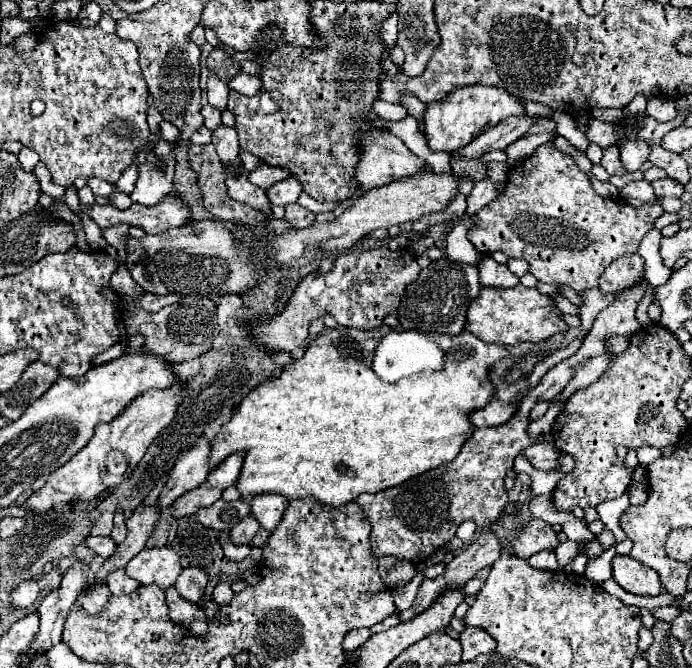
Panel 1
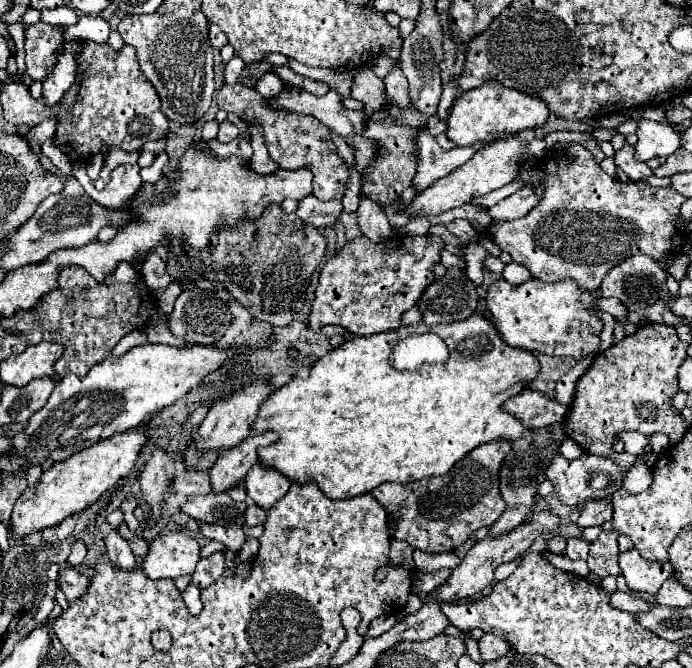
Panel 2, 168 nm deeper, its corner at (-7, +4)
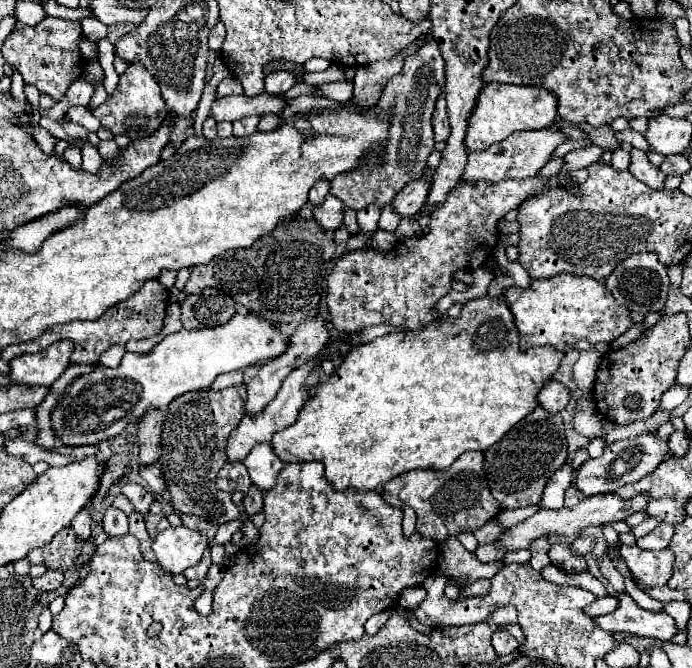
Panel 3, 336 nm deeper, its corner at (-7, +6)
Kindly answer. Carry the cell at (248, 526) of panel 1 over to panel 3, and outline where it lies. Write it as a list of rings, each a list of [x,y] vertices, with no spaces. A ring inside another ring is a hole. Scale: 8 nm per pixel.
[[[255,486],[249,488],[249,492],[245,494],[243,498],[243,508],[245,508],[245,514],[247,516],[255,516],[263,510],[263,492],[257,490]]]

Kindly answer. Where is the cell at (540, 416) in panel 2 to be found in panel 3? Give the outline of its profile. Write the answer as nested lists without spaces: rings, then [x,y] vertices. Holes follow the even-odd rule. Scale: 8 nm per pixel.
[[[549,380],[537,394],[537,402],[541,408],[545,408],[547,412],[561,412],[567,402],[569,402],[569,388],[565,388],[563,384]]]

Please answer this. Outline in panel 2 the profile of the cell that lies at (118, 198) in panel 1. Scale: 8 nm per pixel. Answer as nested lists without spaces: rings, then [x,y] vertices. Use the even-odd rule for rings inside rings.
[[[76,161],[73,165],[73,175],[88,196],[93,200],[97,200],[99,204],[113,208],[113,210],[121,210],[125,208],[125,204],[135,196],[135,192],[141,188],[143,180],[139,176],[139,164],[121,164],[111,172],[111,180],[105,186],[103,192],[98,192],[95,187],[90,186],[90,179],[87,175],[86,161]],[[83,163],[83,164],[77,164]]]

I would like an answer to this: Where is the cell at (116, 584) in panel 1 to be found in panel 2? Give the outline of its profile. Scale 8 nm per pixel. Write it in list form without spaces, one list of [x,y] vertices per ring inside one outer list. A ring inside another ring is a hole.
[[[117,528],[107,532],[105,546],[107,546],[107,554],[109,554],[111,562],[115,562],[117,566],[127,568],[127,570],[131,570],[135,566],[135,556],[133,556],[127,540],[117,532]]]

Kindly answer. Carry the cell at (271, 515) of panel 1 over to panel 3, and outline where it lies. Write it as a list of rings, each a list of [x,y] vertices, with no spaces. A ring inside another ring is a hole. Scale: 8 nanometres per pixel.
[[[257,444],[249,456],[243,460],[243,464],[249,470],[251,482],[253,486],[257,486],[261,492],[267,492],[271,488],[275,488],[277,484],[277,476],[283,468],[283,462],[277,460],[277,456],[271,450],[271,444]]]

